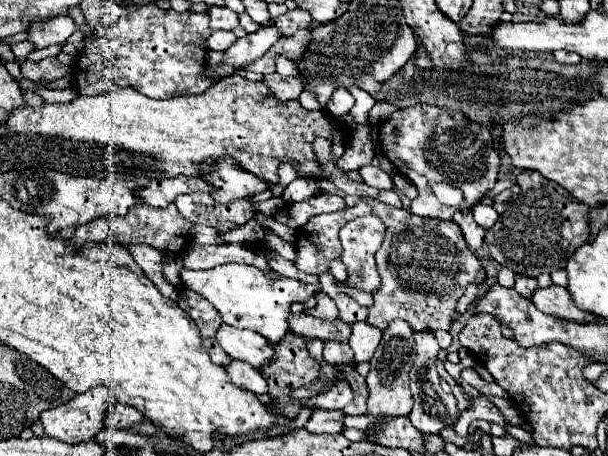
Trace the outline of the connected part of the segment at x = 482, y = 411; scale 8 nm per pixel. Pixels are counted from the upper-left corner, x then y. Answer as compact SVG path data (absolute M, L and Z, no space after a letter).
M480 394L478 398L470 398L470 396L466 396L466 398L468 398L470 404L468 404L468 408L460 414L458 422L454 424L454 430L456 430L458 436L466 436L466 434L468 434L468 426L470 426L474 420L496 422L496 424L500 424L500 426L506 424L504 416L498 412L498 408L490 402L488 396Z

